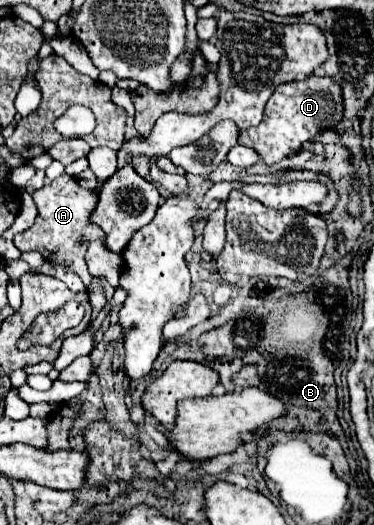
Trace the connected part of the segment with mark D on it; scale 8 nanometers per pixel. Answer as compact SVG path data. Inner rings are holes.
M310 76L302 82L290 82L278 86L278 90L270 96L264 118L256 128L240 130L238 144L250 146L258 152L266 164L274 164L286 156L286 152L294 152L302 142L308 142L322 130L334 126L342 120L342 90L330 78Z

